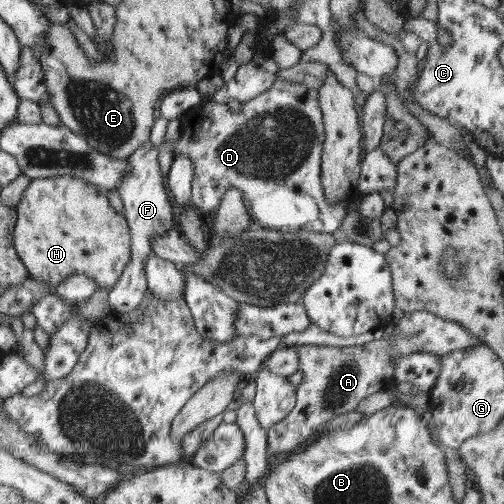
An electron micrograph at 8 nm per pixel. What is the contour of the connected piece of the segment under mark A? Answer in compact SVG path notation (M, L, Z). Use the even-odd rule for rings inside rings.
M428 311L405 313L395 323L396 330L390 338L372 339L362 346L333 347L328 343L292 346L298 351L299 369L303 378L297 387L297 402L290 415L280 423L267 429L267 453L293 452L300 445L313 442L324 434L324 425L338 415L356 411L362 399L378 391L384 391L394 382L396 357L408 353L448 352L484 345L482 339L474 337L460 323L449 321Z

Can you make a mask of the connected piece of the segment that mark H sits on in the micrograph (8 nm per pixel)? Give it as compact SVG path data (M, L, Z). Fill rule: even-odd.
M76 177L68 180L30 179L30 186L18 204L13 242L18 258L31 277L57 287L69 275L82 274L96 280L99 288L112 288L130 262L130 232L124 214L118 213L108 201L99 186Z

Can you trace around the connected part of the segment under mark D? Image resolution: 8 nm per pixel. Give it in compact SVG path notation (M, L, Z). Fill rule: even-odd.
M276 80L272 83L272 87L267 91L264 91L261 95L256 96L252 100L248 100L242 104L240 112L232 112L228 108L227 102L220 97L215 100L203 100L196 107L188 109L186 113L178 118L182 125L180 125L180 137L176 139L174 143L174 154L180 154L180 156L188 156L192 162L194 162L194 180L191 186L191 206L197 208L201 214L208 215L220 208L220 202L224 200L224 196L231 189L238 190L241 193L244 204L248 208L248 214L252 218L252 223L255 226L262 227L263 229L272 229L275 231L297 231L300 229L306 229L312 232L319 233L335 233L338 234L338 230L343 224L346 214L348 214L348 208L352 204L355 204L357 200L350 201L338 201L338 203L330 203L327 201L327 196L323 192L323 186L321 181L321 160L322 160L322 146L325 140L323 114L319 105L319 94L316 89L308 88L308 86L302 83L292 83L288 80Z

